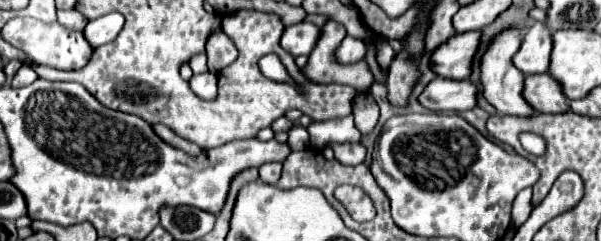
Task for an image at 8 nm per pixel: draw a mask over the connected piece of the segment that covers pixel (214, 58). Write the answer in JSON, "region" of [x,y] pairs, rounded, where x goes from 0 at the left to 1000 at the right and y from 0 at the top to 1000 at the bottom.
{"region":[[[358,124],[344,166],[348,290],[368,290],[374,266],[384,266],[394,241],[394,199],[371,124]]]}

